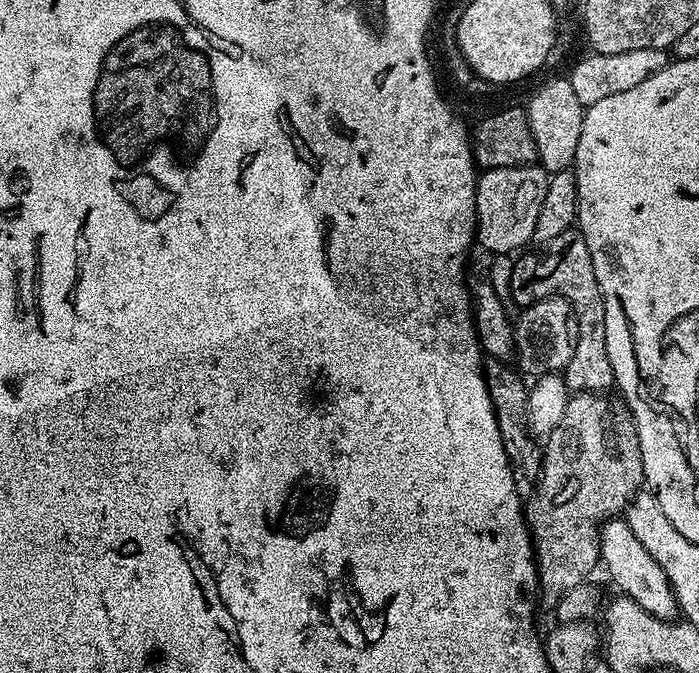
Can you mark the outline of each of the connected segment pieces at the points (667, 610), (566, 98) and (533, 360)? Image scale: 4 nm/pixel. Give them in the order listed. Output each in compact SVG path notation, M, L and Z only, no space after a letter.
M627 519L608 520L600 530L600 564L608 576L620 587L619 591L628 596L646 614L659 620L675 621L681 615L674 590L658 562L650 558L650 550L638 542L634 530L630 530Z
M568 78L546 81L526 103L528 129L534 138L536 160L547 173L567 172L575 165L578 138L582 138L584 110Z
M551 296L527 305L521 312L524 313L520 317L517 315L514 320L516 329L514 360L519 371L528 378L563 373L570 358L574 358L578 338L578 322L572 303L561 296Z

